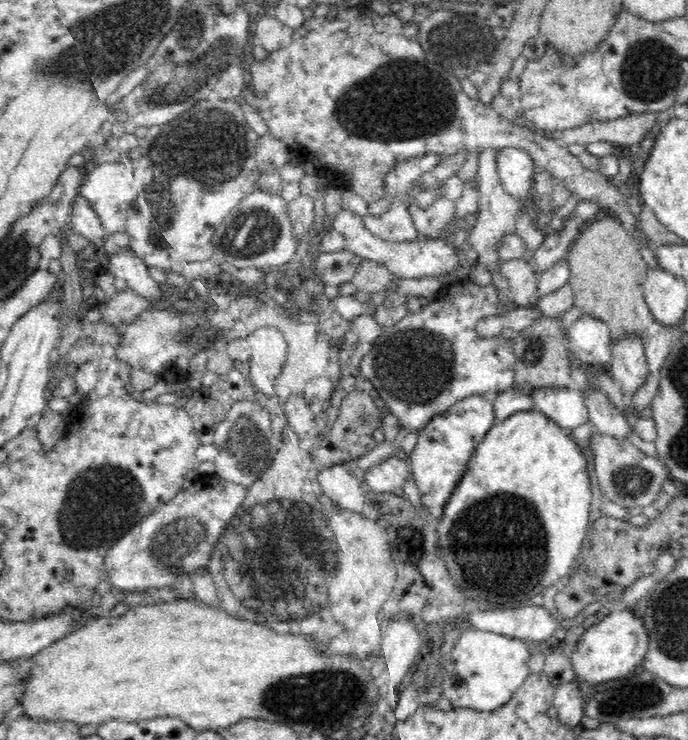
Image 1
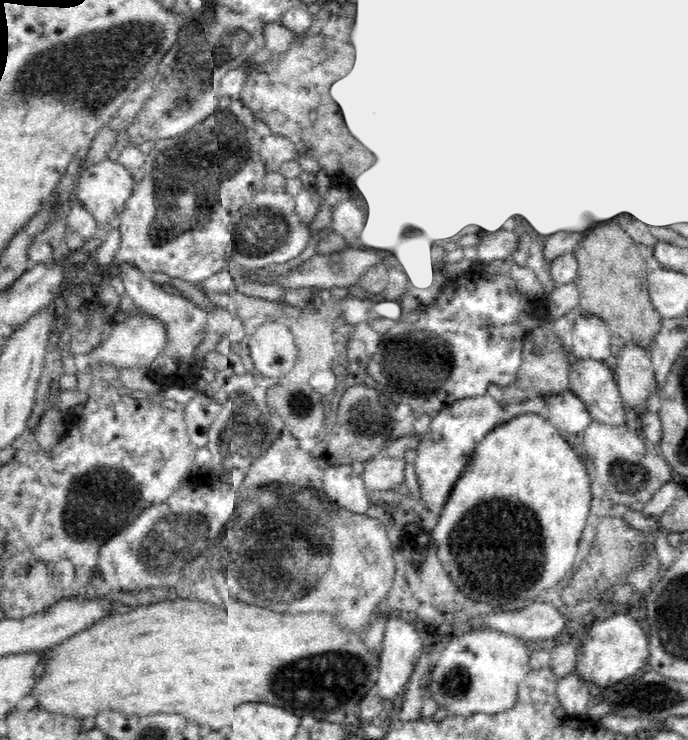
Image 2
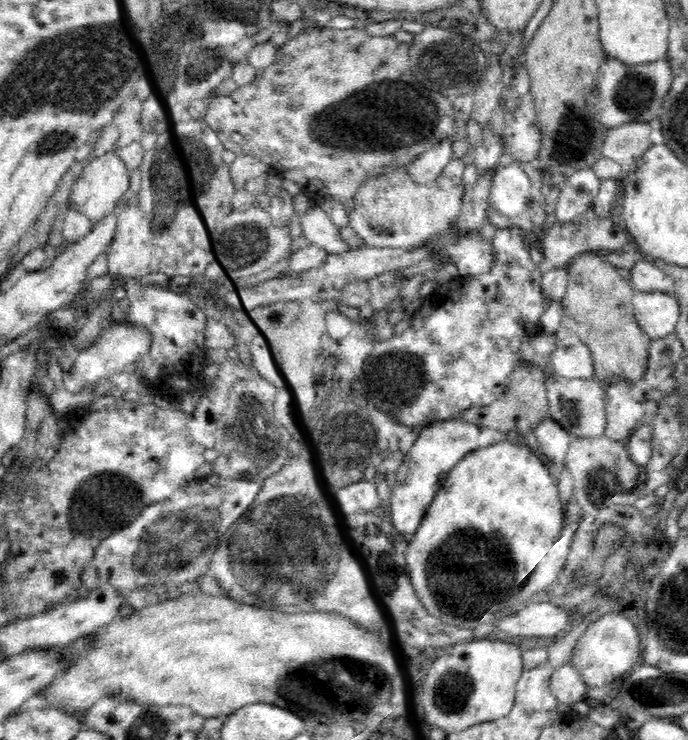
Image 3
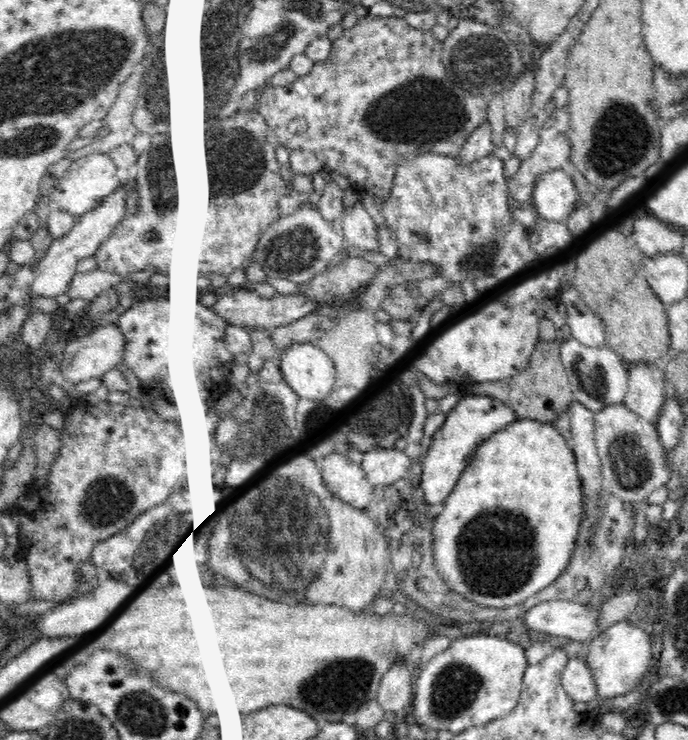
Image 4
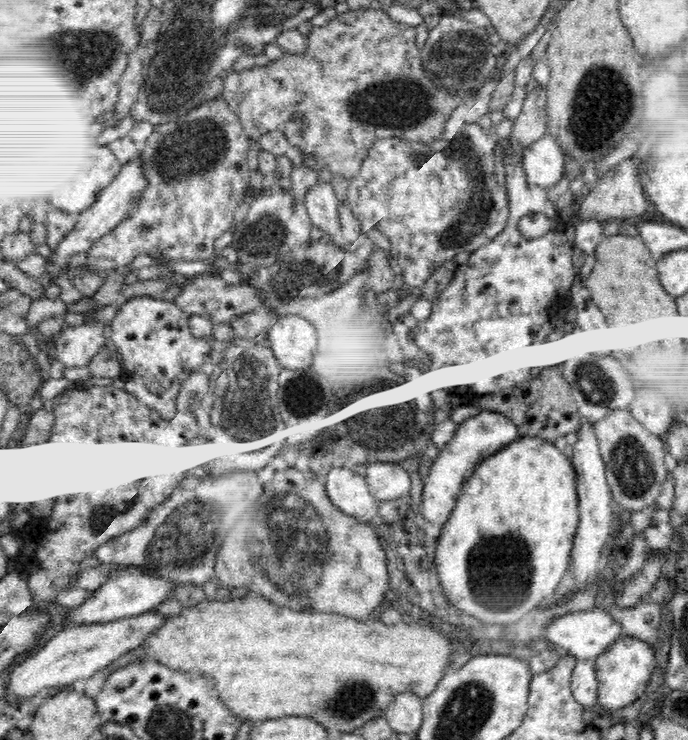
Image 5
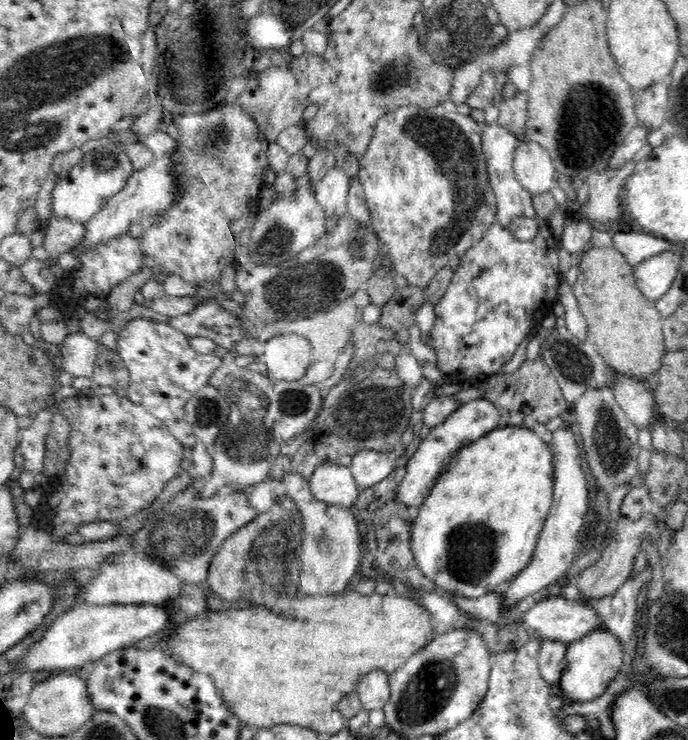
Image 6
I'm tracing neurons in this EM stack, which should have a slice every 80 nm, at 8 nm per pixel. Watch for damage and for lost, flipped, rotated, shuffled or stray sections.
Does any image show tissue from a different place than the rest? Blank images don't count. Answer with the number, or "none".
none

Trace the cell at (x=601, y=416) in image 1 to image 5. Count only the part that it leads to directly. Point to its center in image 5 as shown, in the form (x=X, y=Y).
(x=599, y=384)

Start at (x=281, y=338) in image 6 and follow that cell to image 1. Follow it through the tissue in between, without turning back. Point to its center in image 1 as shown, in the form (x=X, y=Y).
(x=263, y=354)

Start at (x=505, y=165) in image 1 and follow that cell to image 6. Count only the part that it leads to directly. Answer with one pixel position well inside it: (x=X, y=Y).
(x=535, y=170)

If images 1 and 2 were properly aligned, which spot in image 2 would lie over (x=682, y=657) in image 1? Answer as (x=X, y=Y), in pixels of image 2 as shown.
(x=685, y=656)

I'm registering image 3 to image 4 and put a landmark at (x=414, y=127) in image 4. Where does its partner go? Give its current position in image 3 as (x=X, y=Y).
(x=376, y=130)

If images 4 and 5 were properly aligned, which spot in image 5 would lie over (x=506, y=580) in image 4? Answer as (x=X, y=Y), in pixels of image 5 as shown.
(x=513, y=596)

